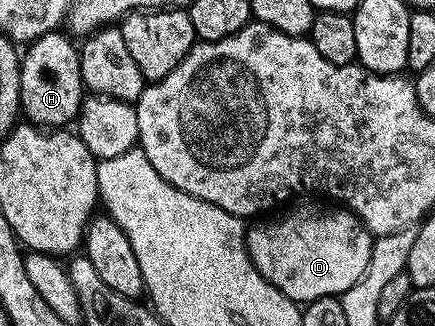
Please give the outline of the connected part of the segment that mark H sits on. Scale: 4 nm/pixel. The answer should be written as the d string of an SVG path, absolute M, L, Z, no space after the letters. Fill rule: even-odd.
M64 31L48 32L34 40L21 56L21 111L28 123L46 130L61 130L76 121L81 110L81 54Z

